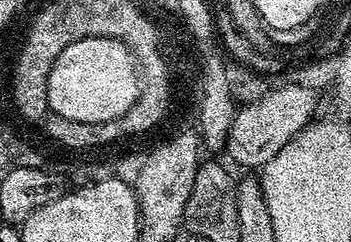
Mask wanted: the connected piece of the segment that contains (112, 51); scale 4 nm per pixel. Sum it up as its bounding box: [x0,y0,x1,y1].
[47,38,141,124]

